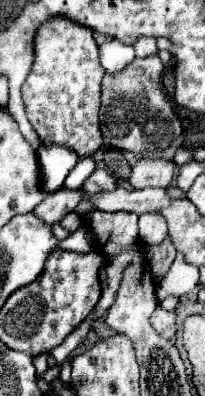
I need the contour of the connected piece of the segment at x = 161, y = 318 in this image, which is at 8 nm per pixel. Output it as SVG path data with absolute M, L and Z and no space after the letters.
M156 308L152 314L152 326L156 332L168 340L176 336L176 312L168 312L164 308Z

